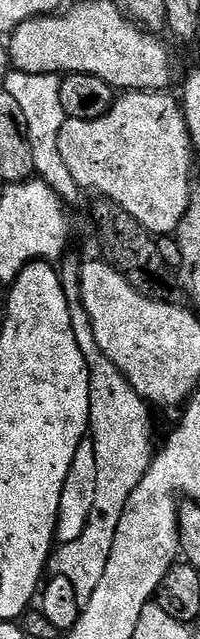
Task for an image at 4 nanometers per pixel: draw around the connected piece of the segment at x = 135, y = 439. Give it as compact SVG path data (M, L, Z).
M69 258L61 263L63 266L60 266L60 273L66 297L74 300L70 303L72 332L76 336L76 344L80 344L80 352L84 352L90 373L88 438L93 442L96 452L96 504L92 504L92 516L88 516L84 532L80 532L76 540L61 543L51 553L48 566L55 575L67 577L72 582L76 590L76 600L84 604L92 600L92 592L96 592L96 584L100 584L104 568L108 568L108 556L112 552L116 524L120 524L120 516L124 516L124 504L128 504L128 496L132 496L136 484L140 484L140 480L148 472L156 453L156 445L154 446L154 430L150 427L151 407L143 402L132 388L132 384L128 384L116 364L112 364L108 356L98 351L96 336L92 336L90 321L81 301L78 301L80 262L79 259Z

